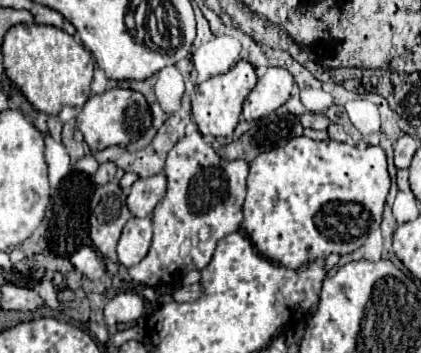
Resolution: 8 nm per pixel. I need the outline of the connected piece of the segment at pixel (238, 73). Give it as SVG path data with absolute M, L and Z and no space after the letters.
M238 60L236 66L232 66L226 74L212 76L206 82L202 82L196 90L196 98L192 102L192 118L198 124L198 130L204 136L222 136L230 138L234 134L234 128L240 122L242 104L246 96L254 90L258 82L258 76L254 72L254 66L248 60Z

